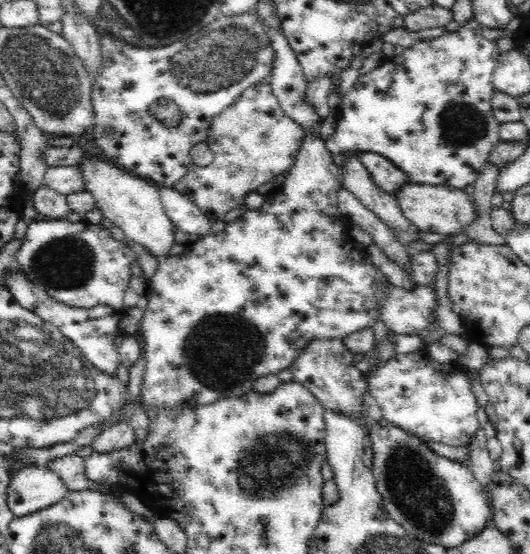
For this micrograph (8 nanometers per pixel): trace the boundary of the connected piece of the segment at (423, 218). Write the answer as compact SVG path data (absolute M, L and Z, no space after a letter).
M409 182L407 185L403 185L403 189L399 189L392 196L397 201L401 214L409 221L409 224L421 231L431 231L431 233L441 233L442 235L456 235L461 228L469 225L473 221L473 217L475 217L475 214L473 214L473 202L461 190Z

